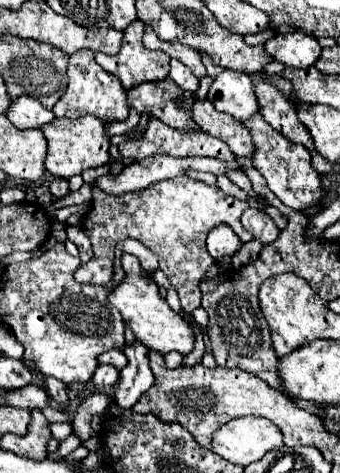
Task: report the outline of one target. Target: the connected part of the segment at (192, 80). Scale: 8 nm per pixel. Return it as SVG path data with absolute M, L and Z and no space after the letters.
M172 60L170 62L170 78L186 92L196 92L198 90L198 78L178 60Z

